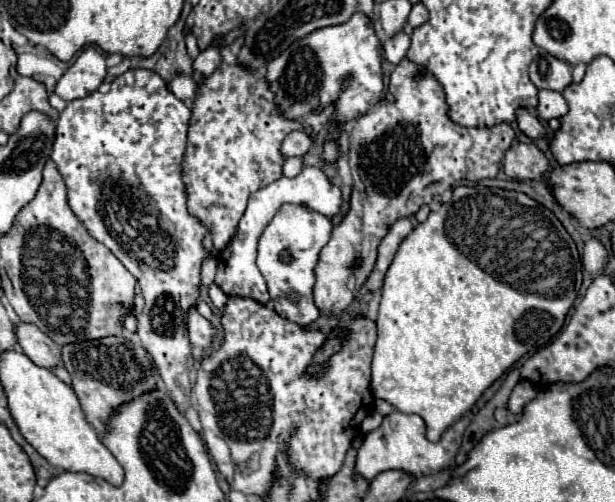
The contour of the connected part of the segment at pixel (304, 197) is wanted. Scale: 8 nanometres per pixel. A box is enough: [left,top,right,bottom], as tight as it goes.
[216,166,342,304]

